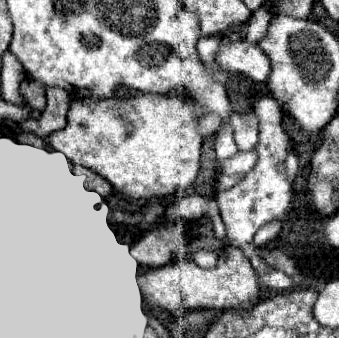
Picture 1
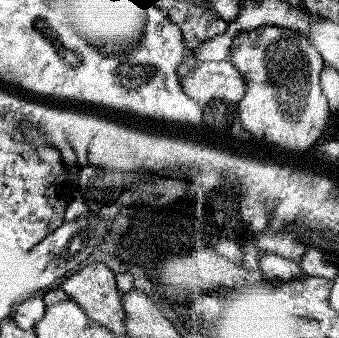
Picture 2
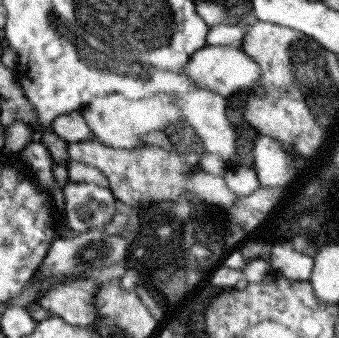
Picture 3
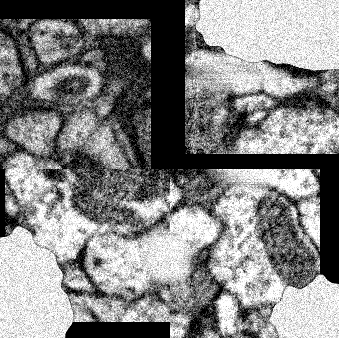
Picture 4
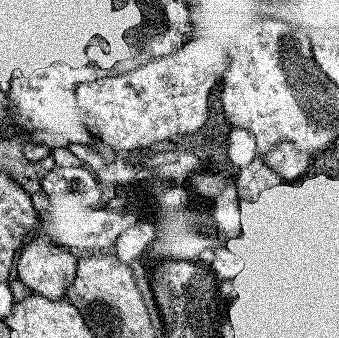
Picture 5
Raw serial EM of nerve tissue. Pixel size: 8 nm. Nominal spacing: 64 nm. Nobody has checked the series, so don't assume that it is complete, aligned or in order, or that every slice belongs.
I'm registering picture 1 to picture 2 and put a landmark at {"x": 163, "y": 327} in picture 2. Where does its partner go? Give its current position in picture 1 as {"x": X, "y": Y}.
{"x": 149, "y": 335}

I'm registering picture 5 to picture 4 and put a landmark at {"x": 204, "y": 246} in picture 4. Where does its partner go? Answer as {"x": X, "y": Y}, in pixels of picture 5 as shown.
{"x": 223, "y": 78}

